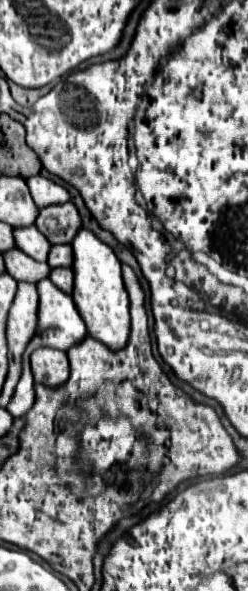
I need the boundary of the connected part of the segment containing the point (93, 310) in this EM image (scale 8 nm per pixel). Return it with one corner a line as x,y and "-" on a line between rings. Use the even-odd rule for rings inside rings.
81,227
71,243
73,247
73,301
87,325
87,333
109,349
125,347
129,337
129,297
121,277
121,261
93,231

